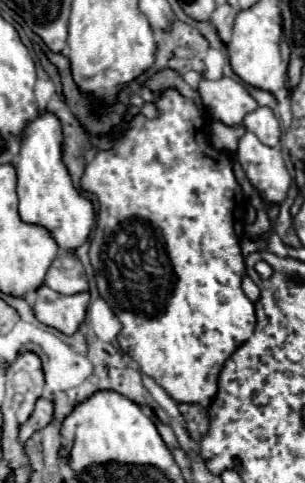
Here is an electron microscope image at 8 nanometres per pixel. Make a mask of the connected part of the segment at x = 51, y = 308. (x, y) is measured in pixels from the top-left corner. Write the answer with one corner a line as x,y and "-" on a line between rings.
47,285
37,289
37,299
33,303
35,317
65,335
73,335
85,321
85,311
89,305
89,293
61,295

